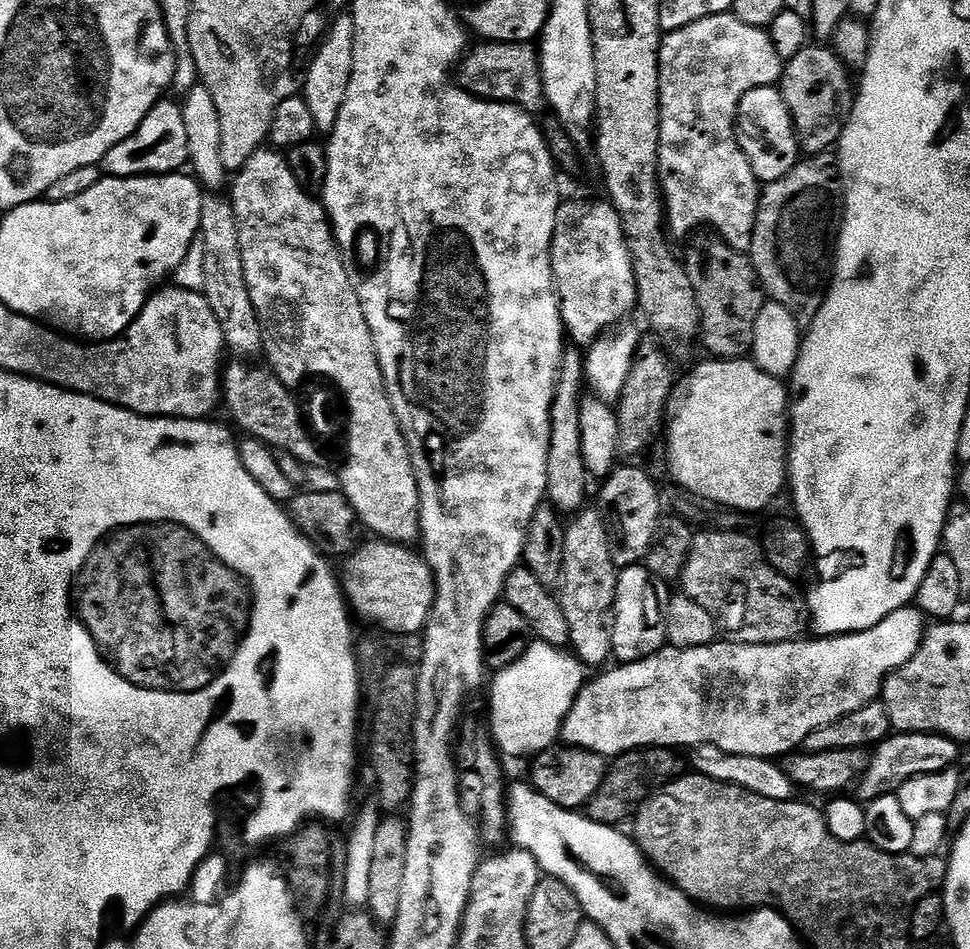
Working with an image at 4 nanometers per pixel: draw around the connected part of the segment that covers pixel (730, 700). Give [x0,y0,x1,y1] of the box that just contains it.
[562,606,925,758]

